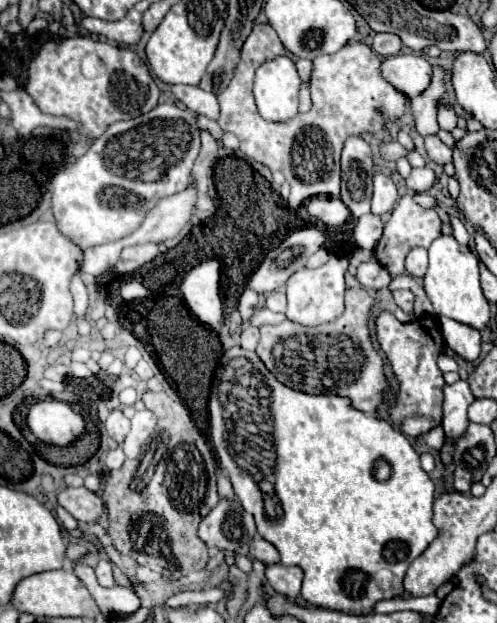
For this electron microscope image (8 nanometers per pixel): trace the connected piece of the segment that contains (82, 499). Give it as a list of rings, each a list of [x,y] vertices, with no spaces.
[[[66,487],[58,493],[58,503],[80,523],[94,523],[104,511],[102,499],[86,487]]]

